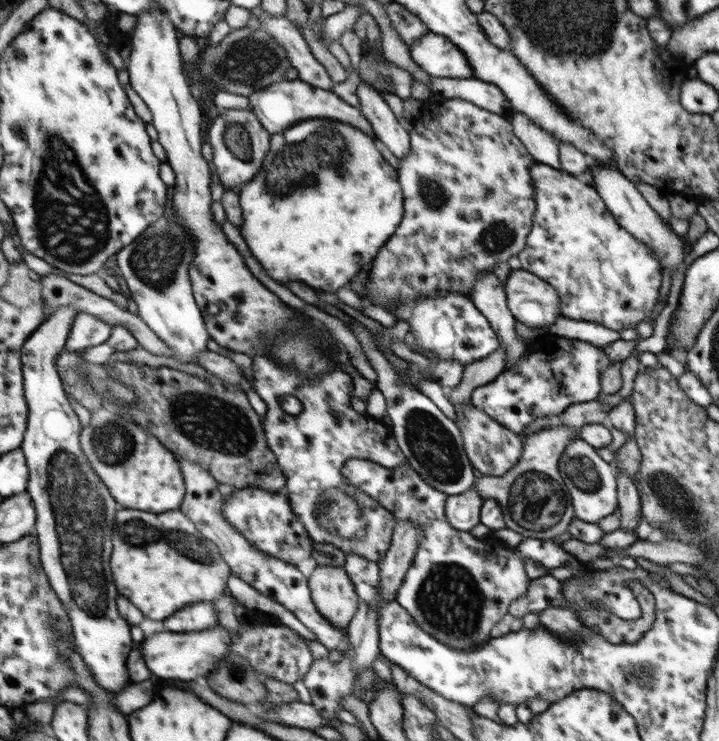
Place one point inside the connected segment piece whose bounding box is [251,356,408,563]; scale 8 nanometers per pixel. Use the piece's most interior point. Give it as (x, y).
(311, 448)

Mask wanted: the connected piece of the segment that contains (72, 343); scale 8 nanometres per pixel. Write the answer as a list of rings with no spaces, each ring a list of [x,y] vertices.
[[[79,312],[73,316],[72,328],[65,342],[66,351],[86,351],[88,348],[98,346],[110,337],[112,327],[106,322],[88,314]]]

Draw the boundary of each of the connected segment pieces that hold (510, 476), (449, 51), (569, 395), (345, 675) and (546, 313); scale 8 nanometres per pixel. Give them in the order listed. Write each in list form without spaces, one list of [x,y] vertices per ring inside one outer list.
[[[559,423],[523,437],[522,457],[502,477],[483,476],[473,487],[479,490],[483,500],[496,499],[499,502],[505,526],[522,538],[556,539],[567,531],[575,517],[574,508],[562,486],[562,475],[558,464],[566,447],[579,438],[579,429]]]
[[[427,32],[410,47],[412,60],[432,77],[472,78],[467,56],[443,36]]]
[[[546,337],[541,354],[520,358],[520,362],[502,372],[489,384],[476,388],[472,402],[500,425],[523,436],[524,428],[538,418],[549,416],[557,420],[559,414],[576,404],[598,399],[600,373],[614,364],[602,347],[577,339]]]
[[[360,599],[360,606],[345,628],[345,632],[349,635],[349,652],[344,654],[342,661],[334,664],[329,660],[314,659],[303,678],[304,684],[311,694],[311,703],[319,710],[321,717],[334,724],[336,722],[333,720],[337,718],[337,712],[341,710],[341,698],[351,694],[359,672],[371,667],[372,663],[380,658],[378,610],[370,608],[364,600]]]
[[[511,269],[505,280],[507,307],[516,321],[530,328],[550,327],[561,316],[556,289],[524,269]]]

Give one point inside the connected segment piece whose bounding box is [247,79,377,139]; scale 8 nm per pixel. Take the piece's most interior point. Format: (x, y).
(281, 105)

